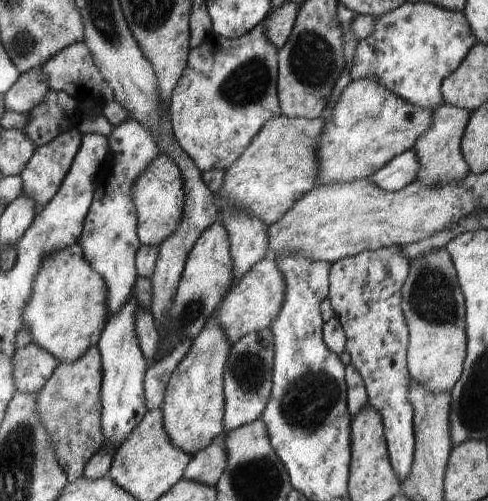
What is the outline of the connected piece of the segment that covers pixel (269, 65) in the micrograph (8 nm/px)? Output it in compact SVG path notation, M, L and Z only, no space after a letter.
M263 20L251 29L250 32L235 39L224 38L215 35L213 32L209 32L199 47L190 48L189 63L187 63L187 67L171 95L169 116L173 129L173 138L180 145L181 149L196 163L201 172L209 170L221 170L225 172L230 165L233 165L233 163L239 159L239 156L245 151L245 148L250 144L250 141L255 135L259 133L263 125L265 125L269 119L279 117L282 114L276 88L278 80L278 49L266 34L264 30L265 24L266 21Z

